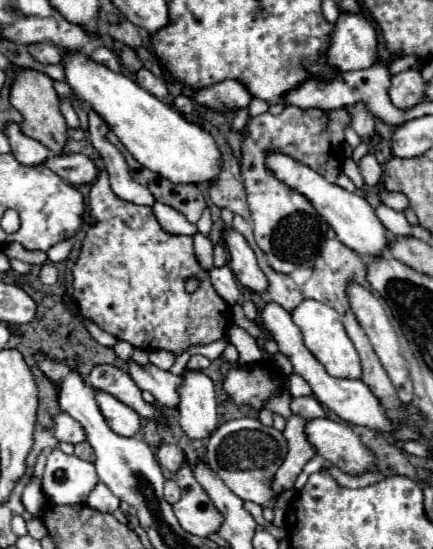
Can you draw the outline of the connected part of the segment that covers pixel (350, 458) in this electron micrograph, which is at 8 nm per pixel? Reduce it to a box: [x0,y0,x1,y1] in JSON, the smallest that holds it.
[304,418,374,474]

